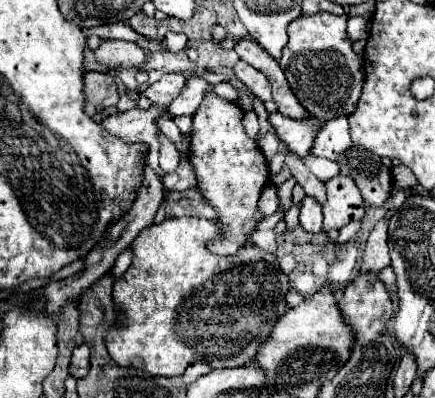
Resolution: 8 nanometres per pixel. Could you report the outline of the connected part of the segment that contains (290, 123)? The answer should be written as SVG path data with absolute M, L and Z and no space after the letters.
M270 113L268 123L270 123L272 131L278 135L278 139L282 143L286 143L286 147L300 157L310 155L314 137L316 137L318 129L324 125L316 117L310 117L308 121L294 121L290 117L284 117L282 113Z

